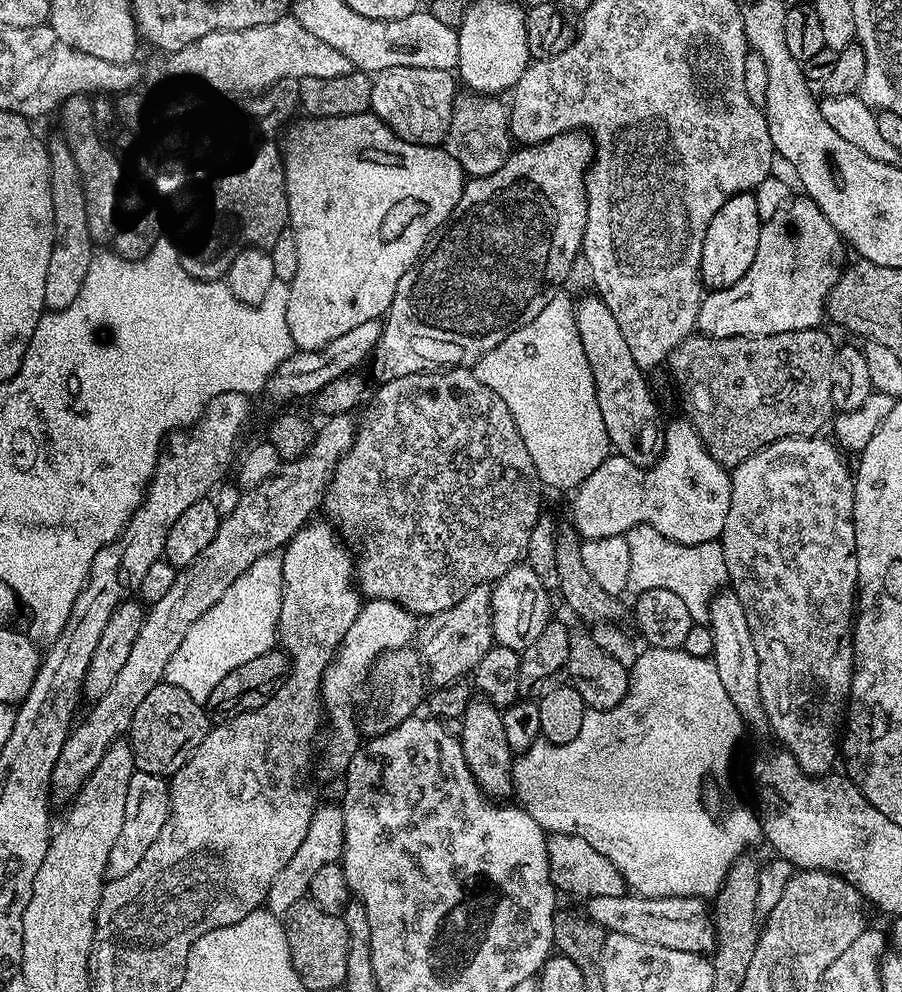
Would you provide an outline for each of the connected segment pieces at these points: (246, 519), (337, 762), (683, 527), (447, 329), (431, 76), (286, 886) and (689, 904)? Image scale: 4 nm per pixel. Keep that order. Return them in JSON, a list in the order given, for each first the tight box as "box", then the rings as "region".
[{"box":[48,412,358,805],"region":[[[343,412],[325,419],[324,428],[332,432],[332,440],[317,439],[304,456],[281,463],[280,470],[266,478],[262,486],[247,489],[241,495],[238,506],[221,519],[214,542],[210,542],[210,546],[206,546],[206,550],[202,550],[194,562],[179,569],[174,586],[170,586],[168,593],[147,609],[142,630],[138,632],[138,639],[126,657],[122,670],[118,670],[114,686],[110,686],[110,690],[106,690],[106,694],[102,694],[102,698],[89,707],[92,709],[88,717],[69,731],[62,754],[58,754],[58,760],[54,762],[48,782],[53,805],[67,805],[76,799],[105,750],[121,734],[127,733],[134,710],[138,710],[142,698],[146,698],[154,686],[162,683],[166,666],[170,658],[174,658],[178,646],[182,646],[186,634],[193,632],[211,613],[213,606],[227,597],[228,588],[234,586],[236,579],[246,574],[246,570],[250,570],[258,558],[271,556],[283,549],[293,534],[315,517],[312,515],[321,507],[324,492],[332,481],[338,462],[352,449],[358,431],[357,421],[352,421],[352,418],[352,412]]]},{"box":[320,600,417,774],"region":[[[368,600],[361,607],[358,618],[346,632],[346,638],[342,638],[340,649],[336,651],[336,659],[329,662],[320,683],[322,712],[326,717],[327,727],[328,724],[332,727],[328,732],[328,745],[324,748],[324,764],[330,771],[337,774],[347,772],[354,754],[361,746],[362,737],[354,713],[358,708],[358,697],[368,683],[373,664],[384,652],[409,647],[417,636],[417,617],[406,611],[402,605],[389,600]]]},{"box":[570,418,732,544],"region":[[[687,418],[679,419],[667,421],[664,429],[664,453],[647,471],[633,468],[625,456],[612,454],[602,462],[602,466],[598,466],[598,470],[594,470],[594,474],[587,476],[580,487],[575,489],[573,496],[576,497],[572,500],[570,520],[584,540],[624,536],[640,524],[649,524],[675,544],[701,544],[711,540],[719,541],[723,537],[726,514],[730,514],[732,493],[729,469],[719,464],[706,450],[695,426]]]},{"box":[377,130,593,381],"region":[[[573,130],[550,138],[544,144],[517,147],[502,170],[465,183],[450,223],[427,249],[423,259],[398,282],[398,290],[383,321],[377,381],[425,370],[474,366],[511,332],[526,322],[534,322],[534,318],[546,310],[546,302],[563,289],[560,287],[571,274],[572,263],[582,252],[588,217],[586,173],[593,160],[593,141],[583,131]]]},{"box":[371,66,458,145],"region":[[[394,66],[375,73],[371,115],[378,117],[390,130],[394,130],[394,134],[411,144],[443,145],[443,140],[452,132],[452,111],[458,95],[458,80],[453,73],[452,76],[443,66]]]},{"box":[266,803,344,918],"region":[[[321,803],[316,813],[310,818],[310,830],[306,830],[306,836],[302,838],[302,844],[298,850],[294,850],[294,858],[282,866],[278,878],[268,891],[266,901],[267,911],[273,912],[276,916],[283,918],[288,913],[288,908],[294,906],[294,902],[305,899],[308,896],[310,881],[314,874],[322,870],[322,866],[337,863],[344,854],[344,809],[332,804]]]},{"box":[586,894,716,954],"region":[[[625,894],[614,898],[594,898],[588,900],[586,915],[598,926],[604,928],[605,933],[626,934],[630,938],[638,938],[638,942],[650,942],[654,946],[670,946],[670,950],[684,950],[712,954],[716,951],[716,925],[713,913],[703,899],[698,896],[637,896]]]}]

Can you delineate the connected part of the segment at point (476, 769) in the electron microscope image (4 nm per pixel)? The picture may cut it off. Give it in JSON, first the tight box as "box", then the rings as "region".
{"box":[458,698,514,802],"region":[[[473,698],[466,706],[459,724],[458,739],[474,782],[478,782],[485,796],[493,801],[500,802],[511,797],[514,792],[512,786],[514,753],[510,742],[506,742],[506,729],[502,726],[501,709],[486,699]]]}

